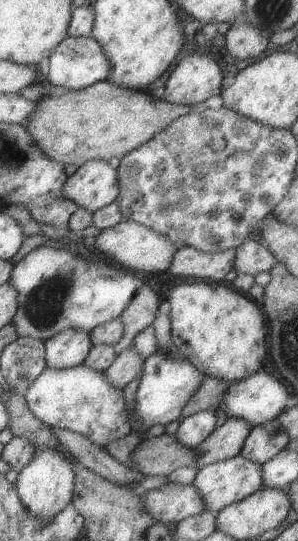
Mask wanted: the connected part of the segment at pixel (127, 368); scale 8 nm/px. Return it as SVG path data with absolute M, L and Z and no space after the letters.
M132 344L115 358L115 361L104 371L104 376L111 386L122 390L142 373L144 359Z

